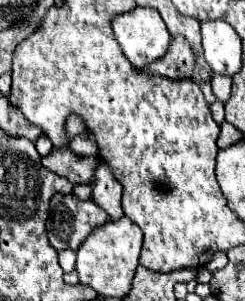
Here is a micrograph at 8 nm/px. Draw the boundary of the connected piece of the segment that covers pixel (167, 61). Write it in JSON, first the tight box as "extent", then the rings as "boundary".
{"extent":[144,36,196,80],"boundary":[[[178,36],[172,40],[168,54],[147,65],[144,70],[148,70],[148,74],[160,74],[160,76],[166,76],[172,80],[180,80],[180,78],[190,78],[192,68],[194,68],[194,60],[196,58],[190,50],[190,44],[182,36]]]}

